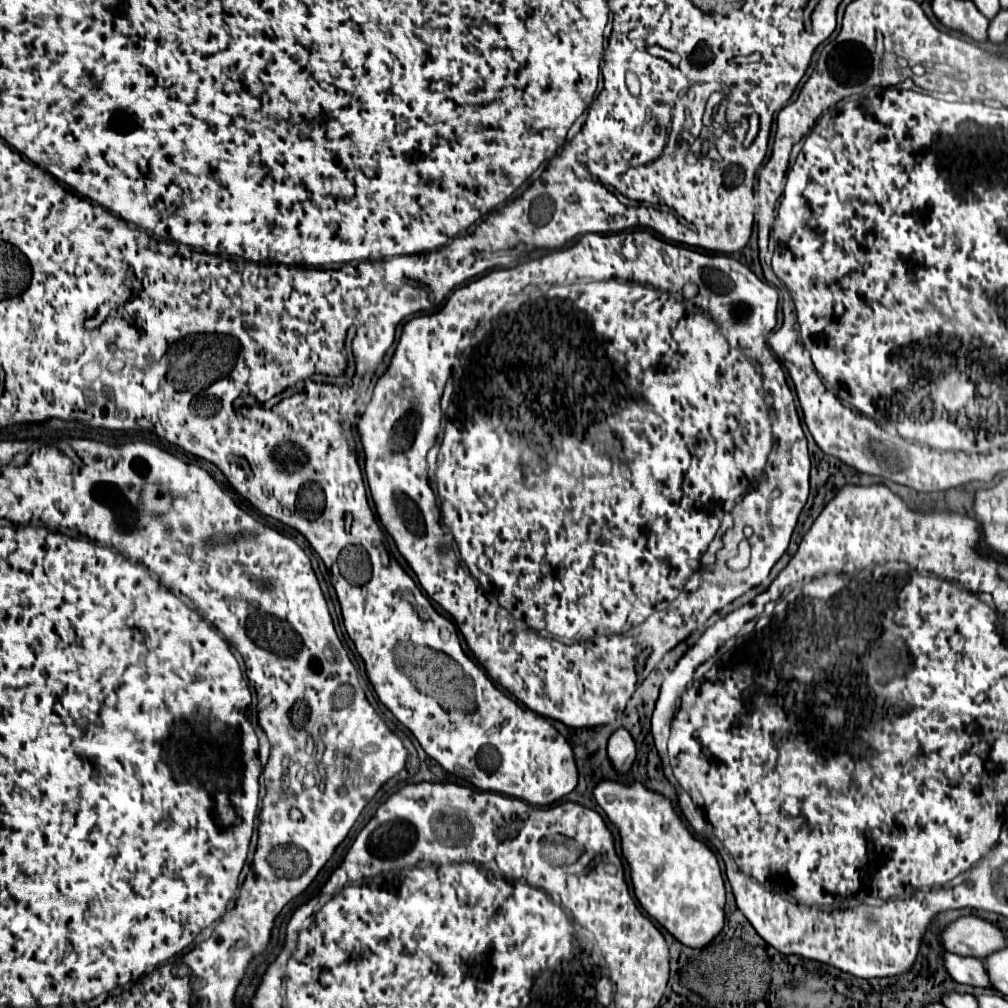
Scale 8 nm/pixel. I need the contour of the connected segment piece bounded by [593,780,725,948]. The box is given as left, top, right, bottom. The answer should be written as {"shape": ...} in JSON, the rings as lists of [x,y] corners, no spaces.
{"shape":[[[611,780],[599,782],[593,794],[609,820],[619,828],[623,856],[627,858],[631,868],[633,892],[643,910],[681,944],[689,948],[707,946],[723,930],[725,924],[725,884],[721,878],[717,856],[703,842],[693,838],[685,822],[681,822],[679,814],[675,812],[671,800],[667,800],[665,796],[651,792],[641,784],[621,784]]]}

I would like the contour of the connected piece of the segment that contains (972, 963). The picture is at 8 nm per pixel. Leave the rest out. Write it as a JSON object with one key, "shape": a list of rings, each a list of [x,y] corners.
{"shape":[[[947,952],[945,954],[945,968],[959,984],[971,984],[979,988],[993,988],[991,980],[987,980],[987,970],[983,970],[983,960],[979,958],[965,958]]]}

